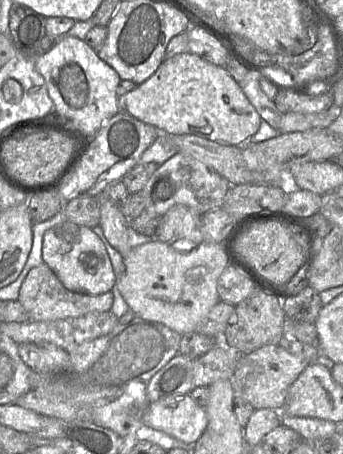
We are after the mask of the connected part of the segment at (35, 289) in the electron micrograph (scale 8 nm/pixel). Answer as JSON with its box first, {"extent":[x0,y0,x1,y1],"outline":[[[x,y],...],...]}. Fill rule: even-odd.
{"extent":[18,264,114,321],"outline":[[[45,264],[32,268],[24,279],[18,299],[29,315],[30,321],[55,321],[80,317],[90,312],[111,310],[114,296],[111,291],[99,295],[87,295],[66,289],[55,273]]]}

